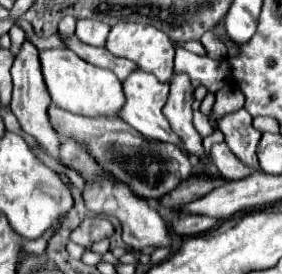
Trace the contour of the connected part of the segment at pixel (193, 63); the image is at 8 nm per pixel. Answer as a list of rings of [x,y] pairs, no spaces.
[[[177,48],[173,68],[173,76],[187,72],[191,80],[198,80],[209,92],[217,92],[219,88],[227,86],[229,80],[227,60],[211,60],[209,56],[197,56],[183,48]]]

